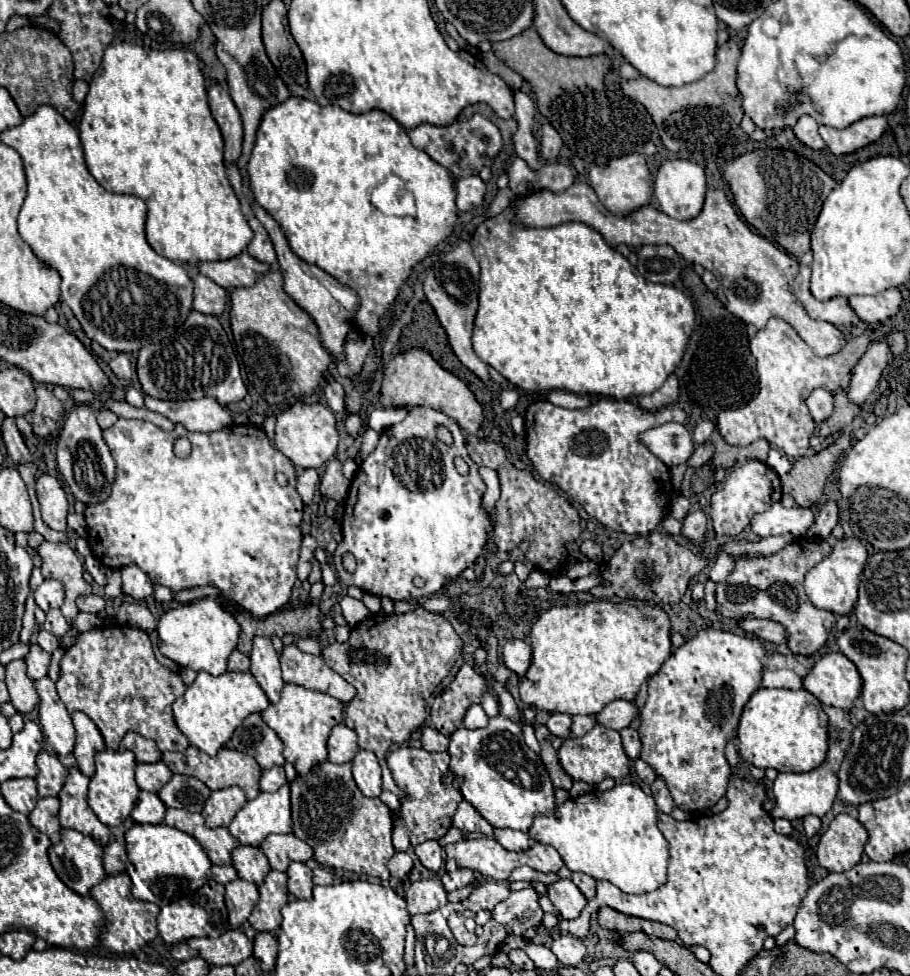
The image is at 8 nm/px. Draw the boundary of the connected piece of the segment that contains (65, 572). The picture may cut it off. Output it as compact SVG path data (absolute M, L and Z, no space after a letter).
M43 542L37 548L43 566L41 572L45 578L53 578L59 580L65 588L65 602L61 606L61 612L65 614L65 618L69 622L73 622L73 618L77 616L77 606L75 600L79 596L89 596L91 594L91 586L83 580L83 562L77 556L77 552L65 544L53 544L53 542Z

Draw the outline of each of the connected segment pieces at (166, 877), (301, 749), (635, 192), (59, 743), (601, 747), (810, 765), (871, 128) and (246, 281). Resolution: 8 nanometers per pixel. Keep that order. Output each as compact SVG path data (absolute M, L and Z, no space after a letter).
M133 824L125 832L129 862L161 904L177 902L199 890L211 878L211 860L197 840L167 824Z
M285 684L281 700L263 710L261 718L283 740L285 760L291 762L299 774L305 774L313 768L313 764L327 758L327 736L331 728L343 720L343 702L323 692L307 690L297 684Z
M627 154L621 158L613 158L607 164L597 164L589 168L587 174L599 200L605 204L605 208L617 212L617 216L625 216L633 212L633 208L639 208L641 204L647 204L651 200L653 180L651 180L649 166L641 154Z
M49 676L35 680L35 690L39 694L39 722L45 740L59 756L65 756L73 750L75 744L71 716L55 690L55 682Z
M597 724L593 730L589 730L581 738L563 740L563 744L559 748L559 762L561 762L563 770L573 780L587 782L589 786L597 786L607 776L619 780L619 778L625 778L629 774L629 758L623 752L619 732L611 730L611 728L605 728L601 724Z
M759 688L745 704L739 726L739 754L757 768L775 768L777 772L809 772L825 760L827 752L827 716L819 700L807 690Z
M867 116L867 118L853 122L851 126L843 128L843 130L819 126L819 134L825 140L825 144L829 146L829 150L835 156L841 156L841 154L851 154L851 152L879 140L881 134L885 132L885 128L887 128L885 116Z
M241 252L235 258L229 260L217 260L217 262L199 262L199 272L213 282L217 282L225 290L233 290L239 286L253 286L253 282L269 270L267 264L261 264L253 260L247 252Z

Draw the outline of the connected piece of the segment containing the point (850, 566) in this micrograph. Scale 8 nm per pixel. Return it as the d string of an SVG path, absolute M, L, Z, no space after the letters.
M841 538L835 542L833 552L825 556L817 566L813 566L805 576L805 592L809 600L817 608L831 610L833 614L847 614L851 612L857 590L859 590L859 576L863 572L863 566L867 562L867 550L857 538Z

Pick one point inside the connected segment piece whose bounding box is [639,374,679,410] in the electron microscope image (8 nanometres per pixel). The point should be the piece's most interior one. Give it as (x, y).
(667, 394)

